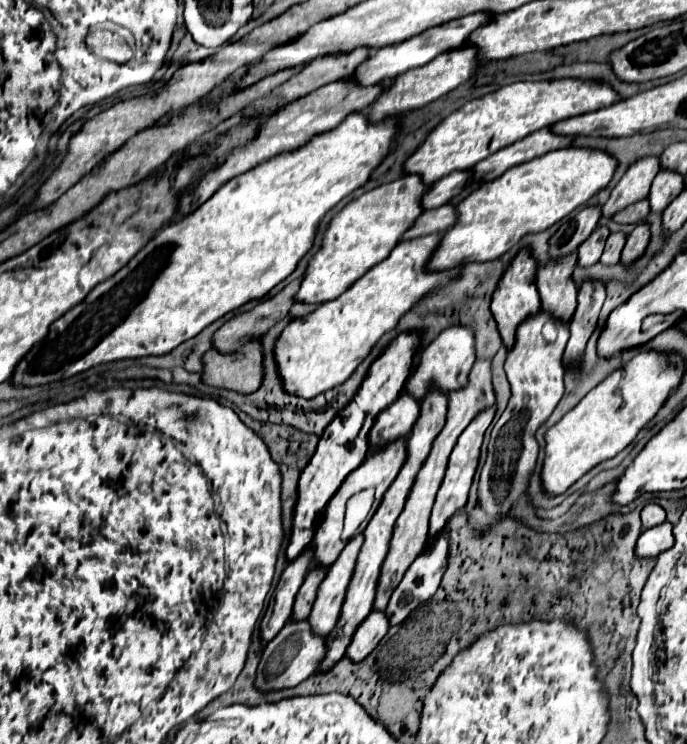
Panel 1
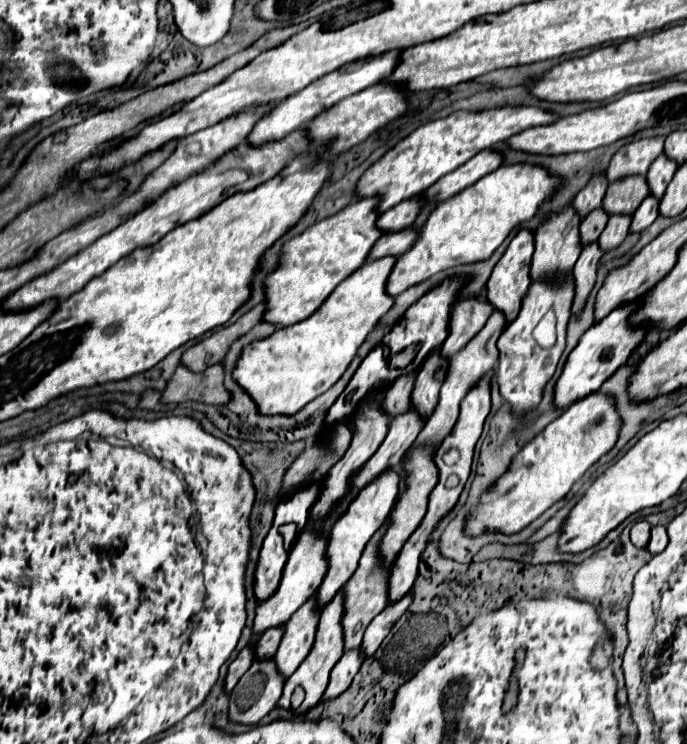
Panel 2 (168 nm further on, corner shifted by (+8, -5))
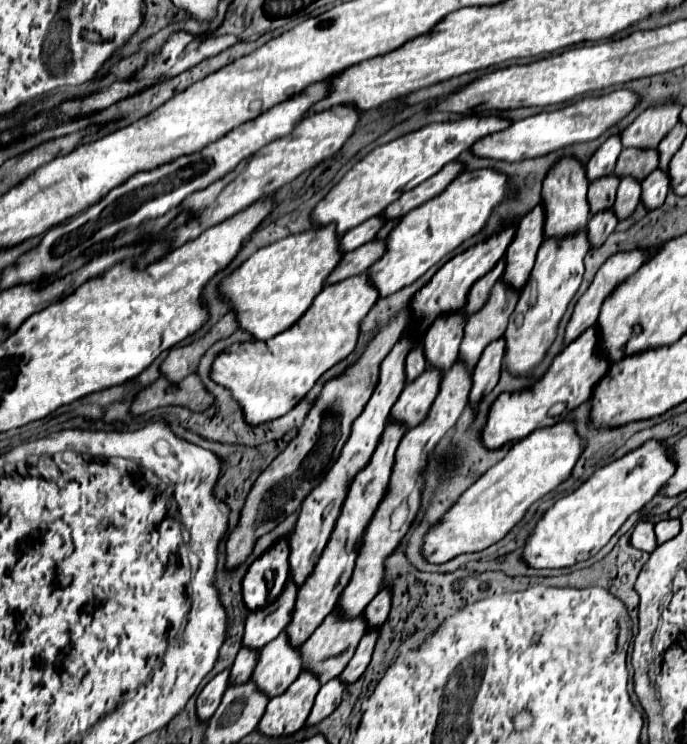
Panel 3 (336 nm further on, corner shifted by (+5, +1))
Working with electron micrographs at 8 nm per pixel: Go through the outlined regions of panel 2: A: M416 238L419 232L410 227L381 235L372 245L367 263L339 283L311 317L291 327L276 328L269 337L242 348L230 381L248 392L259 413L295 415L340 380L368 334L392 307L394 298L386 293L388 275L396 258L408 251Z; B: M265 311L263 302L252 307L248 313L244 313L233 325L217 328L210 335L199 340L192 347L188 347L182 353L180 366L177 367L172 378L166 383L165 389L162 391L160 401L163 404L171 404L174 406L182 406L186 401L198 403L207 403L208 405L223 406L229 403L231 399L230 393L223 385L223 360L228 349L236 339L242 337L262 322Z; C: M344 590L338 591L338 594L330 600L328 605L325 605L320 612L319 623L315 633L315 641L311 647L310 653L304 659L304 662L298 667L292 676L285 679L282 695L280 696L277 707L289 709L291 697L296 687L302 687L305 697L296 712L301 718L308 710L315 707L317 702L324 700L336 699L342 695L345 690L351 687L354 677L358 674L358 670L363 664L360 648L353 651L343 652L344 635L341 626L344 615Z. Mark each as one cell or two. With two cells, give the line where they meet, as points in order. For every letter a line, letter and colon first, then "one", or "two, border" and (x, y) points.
A: two, border (396, 257), (388, 255), (368, 261)
B: two, border (221, 363), (208, 366), (202, 372), (193, 372), (180, 364)
C: two, border (343, 652), (329, 673), (328, 684), (321, 695), (320, 701)

